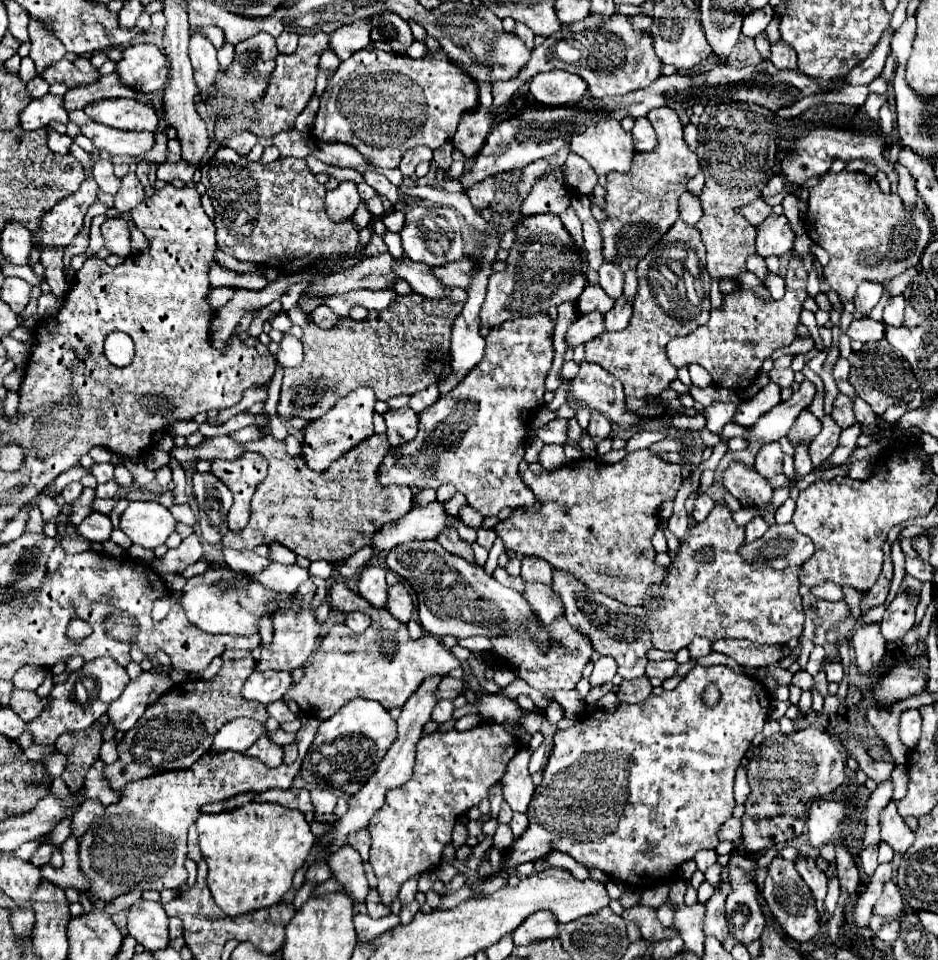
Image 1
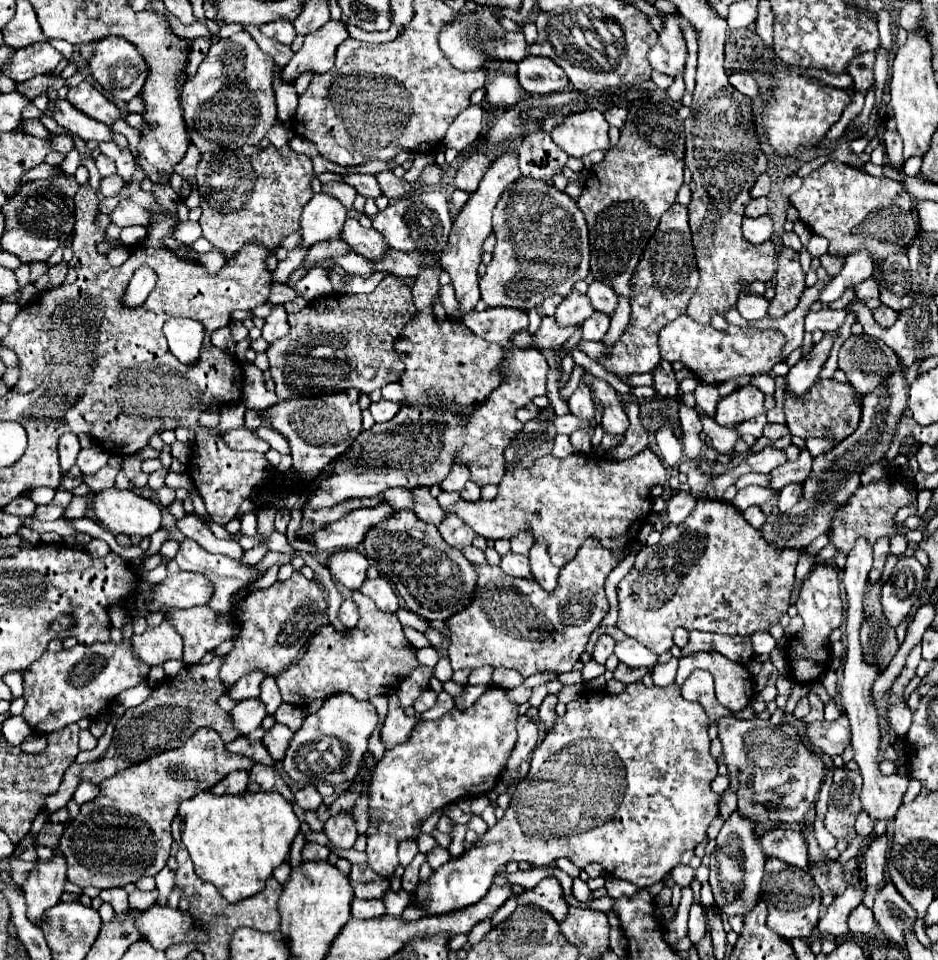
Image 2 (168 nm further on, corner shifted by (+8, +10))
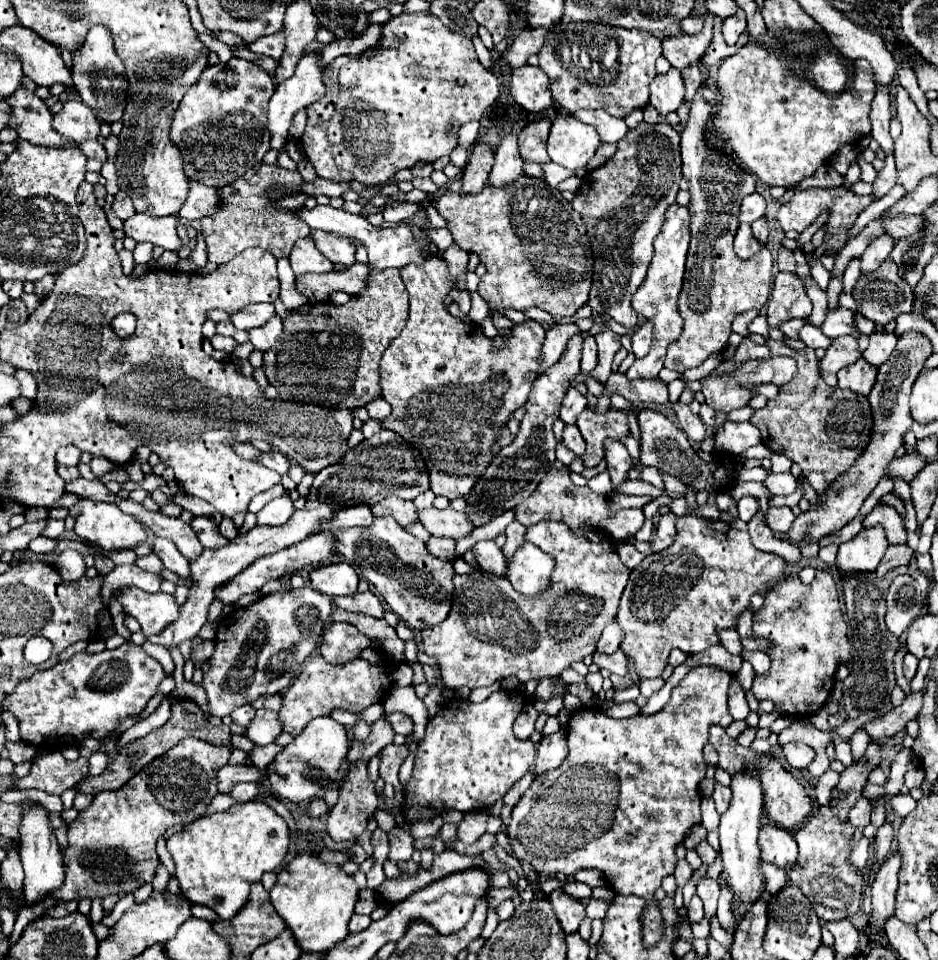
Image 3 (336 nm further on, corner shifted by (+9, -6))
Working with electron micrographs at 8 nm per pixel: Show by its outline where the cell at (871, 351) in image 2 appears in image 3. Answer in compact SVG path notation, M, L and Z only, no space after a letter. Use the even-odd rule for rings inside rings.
M860 358L838 372L838 388L852 390L860 396L868 396L868 392L876 384L876 376L878 376L878 368L872 368L872 364Z

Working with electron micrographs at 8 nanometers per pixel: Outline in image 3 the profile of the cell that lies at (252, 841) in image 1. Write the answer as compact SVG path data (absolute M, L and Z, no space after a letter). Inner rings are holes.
M264 802L236 804L234 808L202 816L168 838L168 850L176 864L176 878L184 896L194 904L212 908L220 918L230 920L248 902L250 886L260 882L264 872L274 872L288 854L290 830L274 808Z

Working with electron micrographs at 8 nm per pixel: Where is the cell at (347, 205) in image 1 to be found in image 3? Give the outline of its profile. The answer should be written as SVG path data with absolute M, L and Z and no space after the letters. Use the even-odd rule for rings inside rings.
M310 236L296 240L292 254L290 254L290 264L292 264L292 270L296 276L308 274L308 272L322 274L322 272L330 272L334 268L334 264L324 254L318 252L318 248Z

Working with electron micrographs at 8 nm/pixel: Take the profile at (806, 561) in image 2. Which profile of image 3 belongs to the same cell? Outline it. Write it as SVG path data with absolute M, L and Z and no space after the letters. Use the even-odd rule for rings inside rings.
M758 512L750 522L748 522L748 534L752 538L752 544L762 550L762 552L774 552L774 554L780 554L784 556L786 560L790 560L792 564L800 562L802 558L802 552L798 546L794 544L788 544L788 542L782 542L778 538L772 536L772 530L768 528L766 524L766 518L762 512Z

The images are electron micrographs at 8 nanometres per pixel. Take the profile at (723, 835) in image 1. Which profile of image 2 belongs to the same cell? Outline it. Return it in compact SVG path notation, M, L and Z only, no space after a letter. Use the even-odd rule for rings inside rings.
M729 788L723 792L723 796L721 796L721 804L719 804L719 812L721 812L721 818L723 820L727 820L727 816L729 816L729 812L733 812L737 808L737 794L735 792L731 792Z

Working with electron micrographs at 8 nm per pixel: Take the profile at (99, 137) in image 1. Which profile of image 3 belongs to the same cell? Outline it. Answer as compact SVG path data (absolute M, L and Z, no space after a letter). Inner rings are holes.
M20 88L20 92L12 94L6 100L12 106L10 128L14 128L22 140L28 140L32 144L52 146L52 148L78 146L78 144L72 144L72 140L64 140L64 136L60 136L52 128L54 114L46 106L46 102L38 98L34 92Z

